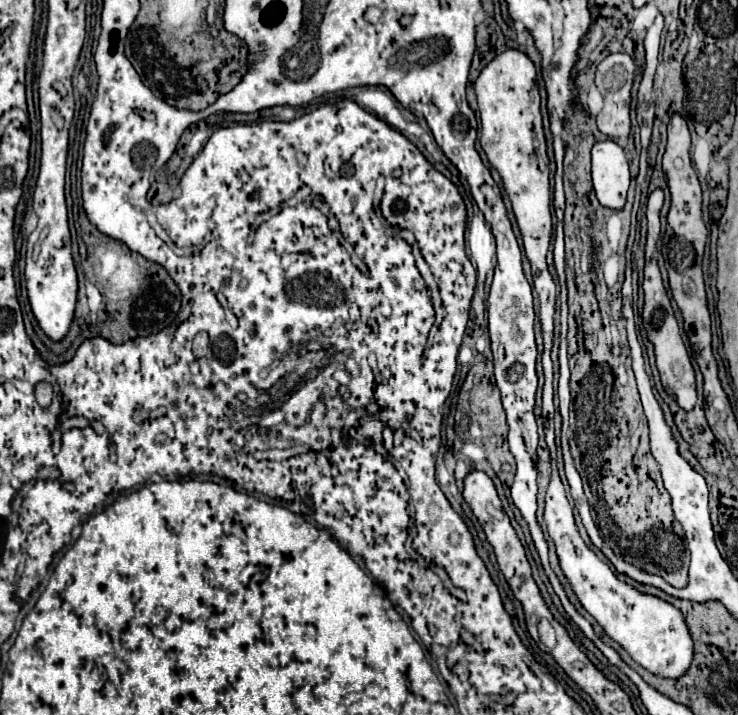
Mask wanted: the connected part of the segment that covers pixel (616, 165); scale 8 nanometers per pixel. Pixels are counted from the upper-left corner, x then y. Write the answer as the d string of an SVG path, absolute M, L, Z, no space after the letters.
M600 142L592 148L592 178L600 204L614 212L624 210L630 168L624 150L616 142Z

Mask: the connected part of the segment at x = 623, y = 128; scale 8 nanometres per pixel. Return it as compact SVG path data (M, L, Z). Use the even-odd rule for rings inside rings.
M626 52L610 54L598 64L596 86L598 86L600 94L604 96L604 108L596 116L596 124L598 124L598 130L602 134L606 134L608 138L618 140L618 138L630 136L630 130L632 130L632 124L630 124L630 90L634 84L634 74L636 74L636 64Z

